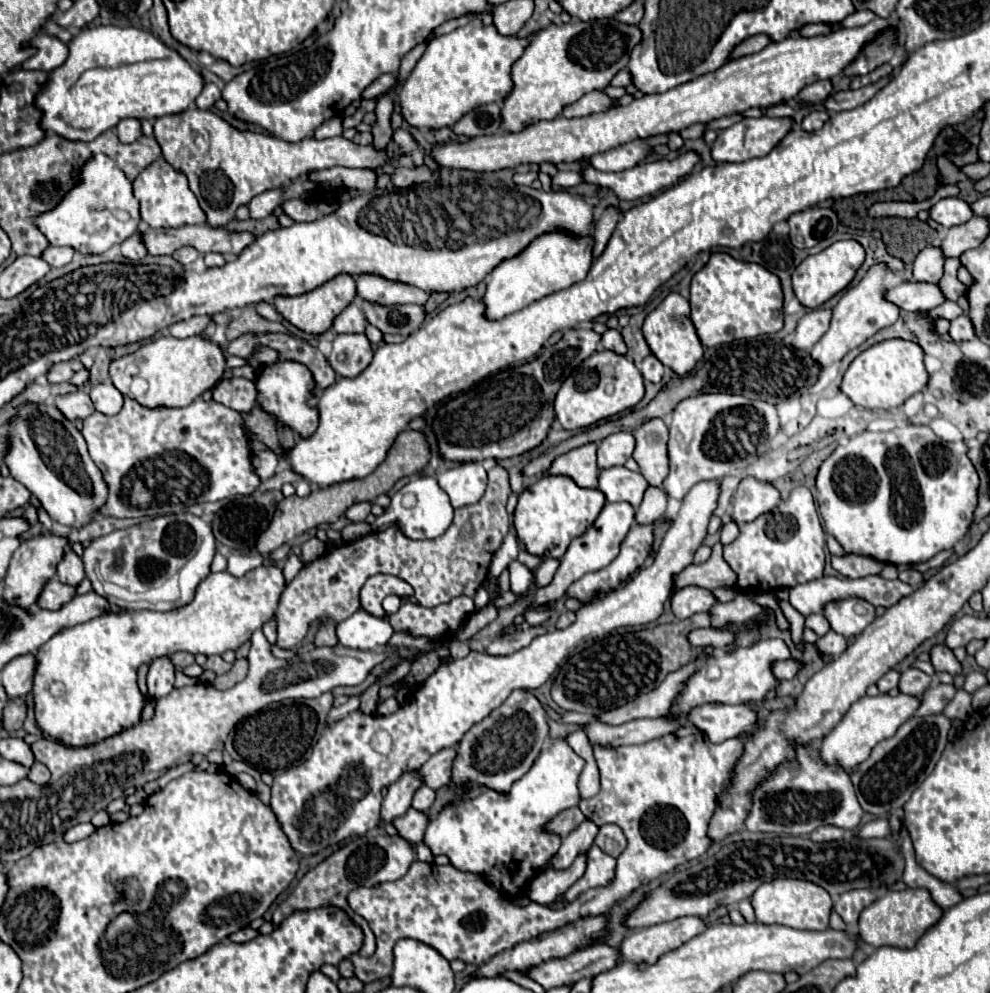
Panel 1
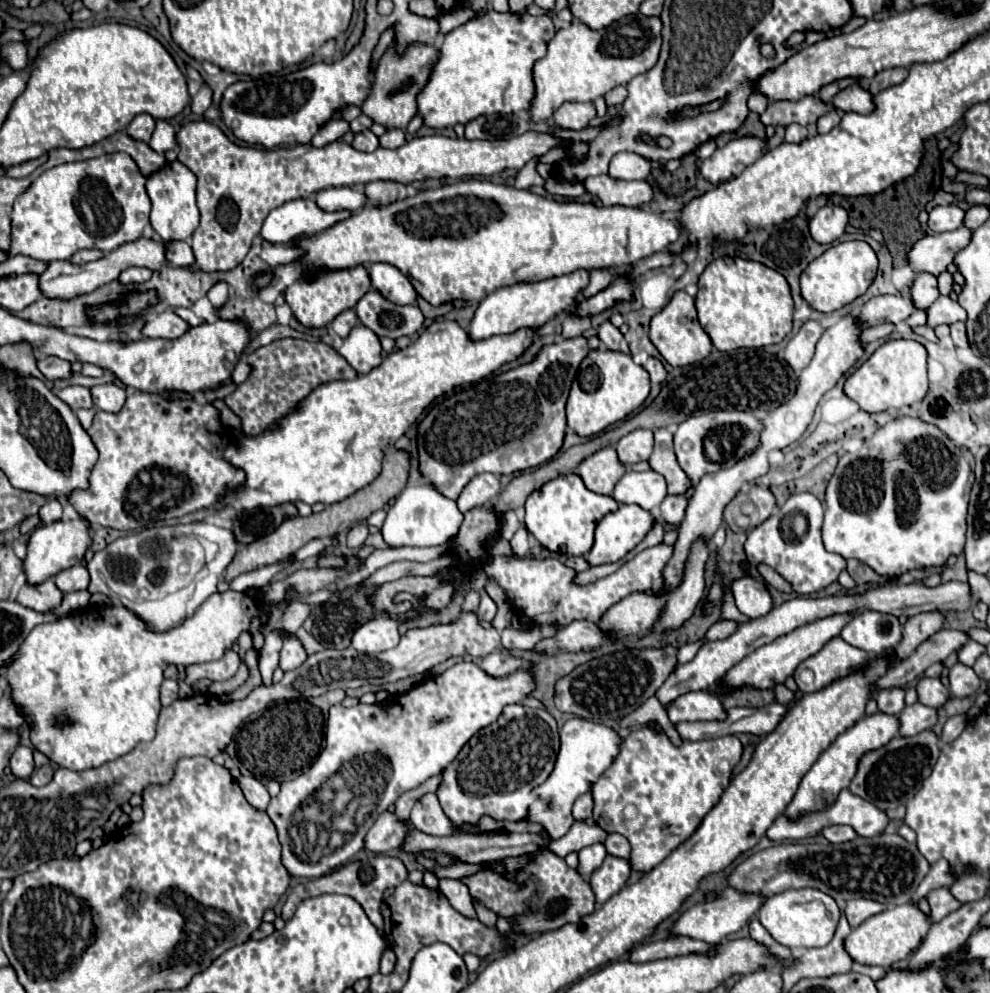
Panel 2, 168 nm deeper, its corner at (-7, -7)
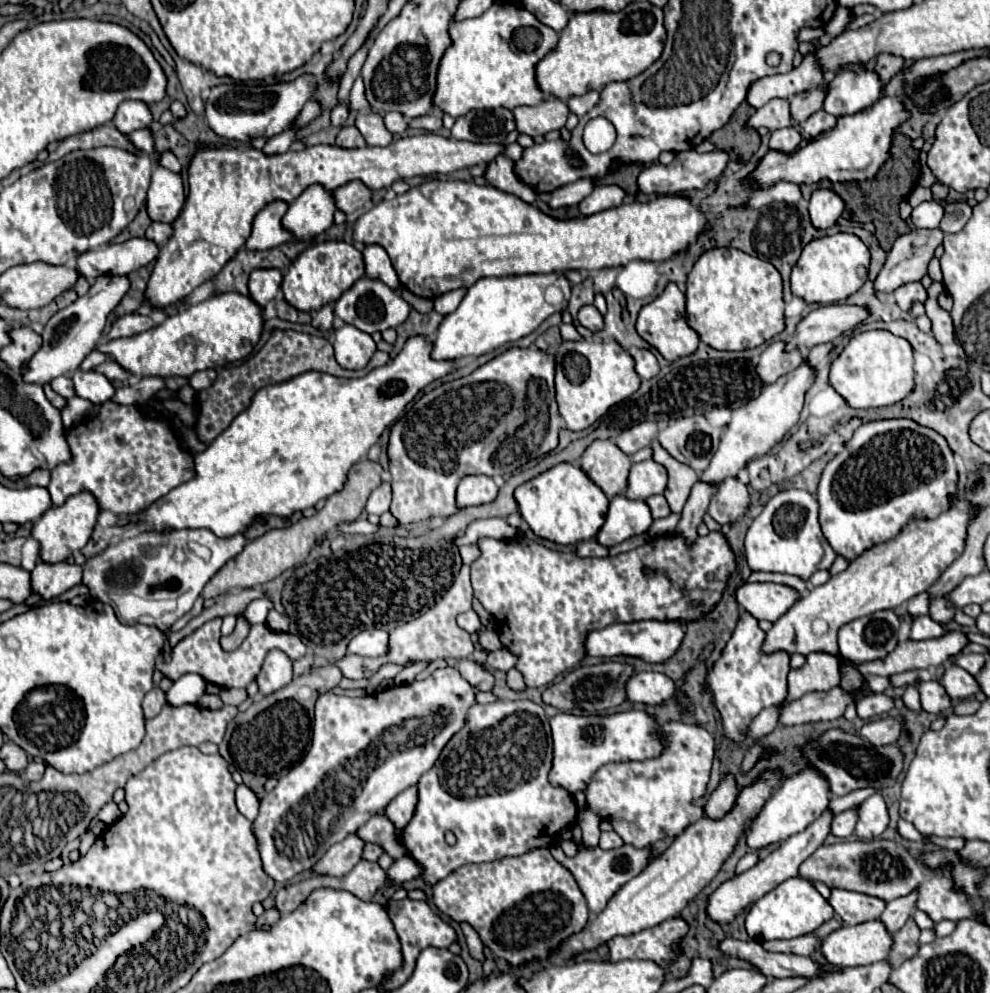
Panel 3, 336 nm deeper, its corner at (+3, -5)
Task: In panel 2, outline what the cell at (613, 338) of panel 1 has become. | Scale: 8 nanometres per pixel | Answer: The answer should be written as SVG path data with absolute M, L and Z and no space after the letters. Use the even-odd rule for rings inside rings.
M604 321L602 325L598 325L598 337L606 343L608 349L618 349L618 343L622 339L622 333L610 323L610 321Z

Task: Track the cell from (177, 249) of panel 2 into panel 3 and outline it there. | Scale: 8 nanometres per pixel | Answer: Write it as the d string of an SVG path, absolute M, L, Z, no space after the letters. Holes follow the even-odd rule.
M152 223L148 229L146 229L146 239L154 241L158 247L162 247L170 237L172 237L172 227L166 225L166 223Z

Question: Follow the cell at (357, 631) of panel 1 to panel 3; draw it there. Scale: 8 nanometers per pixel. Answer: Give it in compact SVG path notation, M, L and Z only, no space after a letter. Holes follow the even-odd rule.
M366 629L350 639L348 651L362 657L378 657L386 653L388 633L382 629Z

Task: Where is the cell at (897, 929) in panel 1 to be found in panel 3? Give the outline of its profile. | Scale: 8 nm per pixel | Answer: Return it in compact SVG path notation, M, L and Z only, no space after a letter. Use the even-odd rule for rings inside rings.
M882 921L842 925L822 941L822 955L838 967L872 965L888 959L894 945L892 933Z

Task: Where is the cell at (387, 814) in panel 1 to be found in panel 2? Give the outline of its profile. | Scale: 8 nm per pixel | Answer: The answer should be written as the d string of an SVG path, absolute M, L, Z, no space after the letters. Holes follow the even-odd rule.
M384 811L384 815L380 815L376 819L376 823L370 827L370 831L366 833L364 849L370 853L376 853L376 855L396 856L403 861L408 872L420 870L424 873L426 869L417 862L419 855L403 852L399 848L406 833L408 833L408 823L404 823L404 827L400 827L400 823L396 823L396 819L392 819L392 813Z

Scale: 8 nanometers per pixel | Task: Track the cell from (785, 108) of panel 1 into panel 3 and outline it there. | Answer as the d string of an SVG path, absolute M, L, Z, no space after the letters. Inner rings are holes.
M793 127L778 129L771 133L769 149L790 153L798 147L801 140L800 133Z

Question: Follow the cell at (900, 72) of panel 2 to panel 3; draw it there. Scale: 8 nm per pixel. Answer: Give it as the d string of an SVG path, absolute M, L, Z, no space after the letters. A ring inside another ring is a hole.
M882 53L882 55L876 59L874 71L878 73L878 77L880 77L882 81L888 81L888 79L890 79L892 75L896 75L902 67L904 67L904 59L902 59L902 57Z

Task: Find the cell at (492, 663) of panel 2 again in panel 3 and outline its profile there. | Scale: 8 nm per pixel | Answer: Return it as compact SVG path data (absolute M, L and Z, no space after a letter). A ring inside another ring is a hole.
M462 659L456 667L462 673L462 677L472 687L476 687L478 691L492 691L492 687L494 687L494 673L490 669L486 669L482 663L476 663L474 659Z

